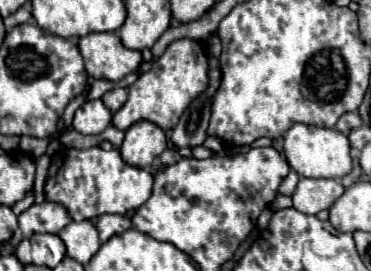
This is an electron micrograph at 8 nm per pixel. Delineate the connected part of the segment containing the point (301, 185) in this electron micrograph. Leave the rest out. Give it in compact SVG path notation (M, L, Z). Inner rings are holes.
M301 177L293 193L293 207L301 213L317 215L323 209L329 209L339 195L343 195L343 185L335 179L305 179Z

